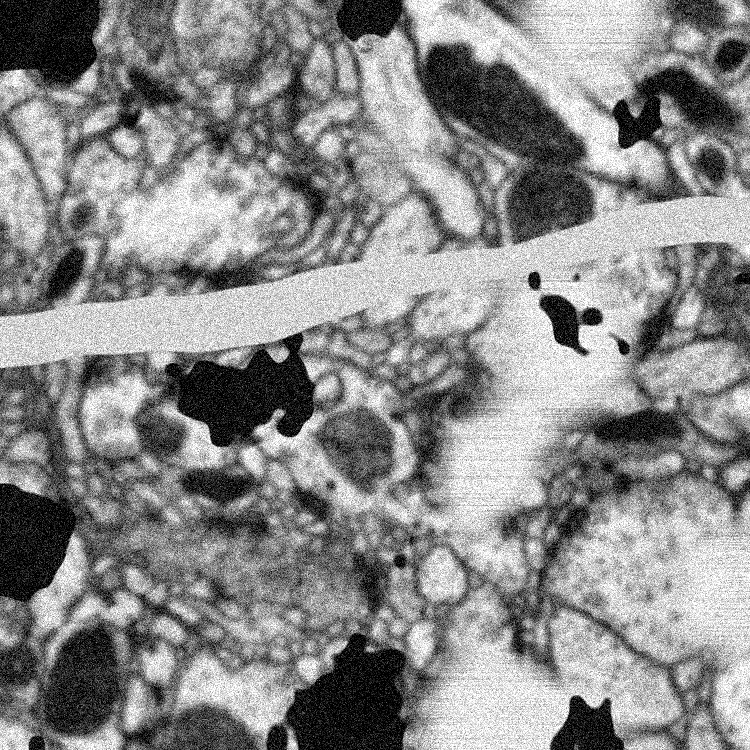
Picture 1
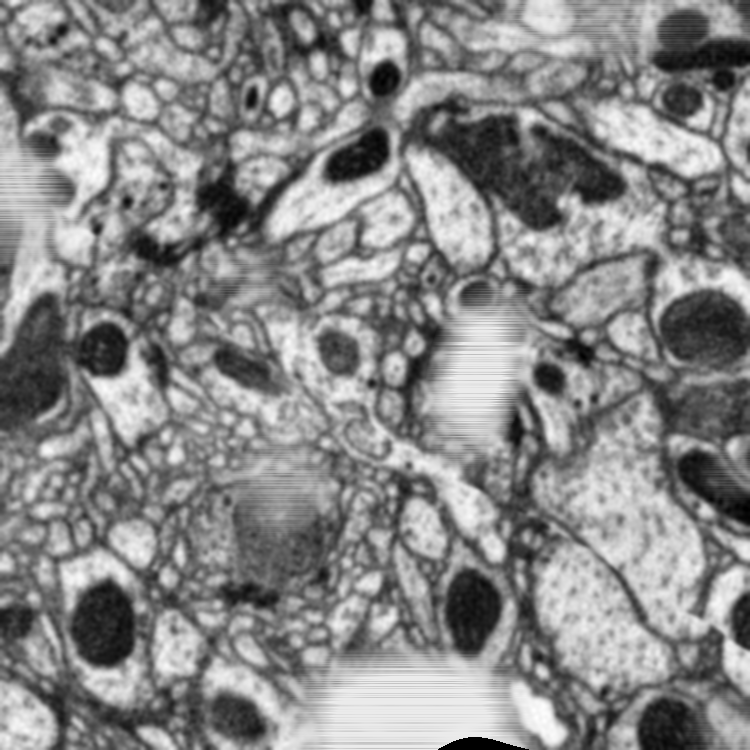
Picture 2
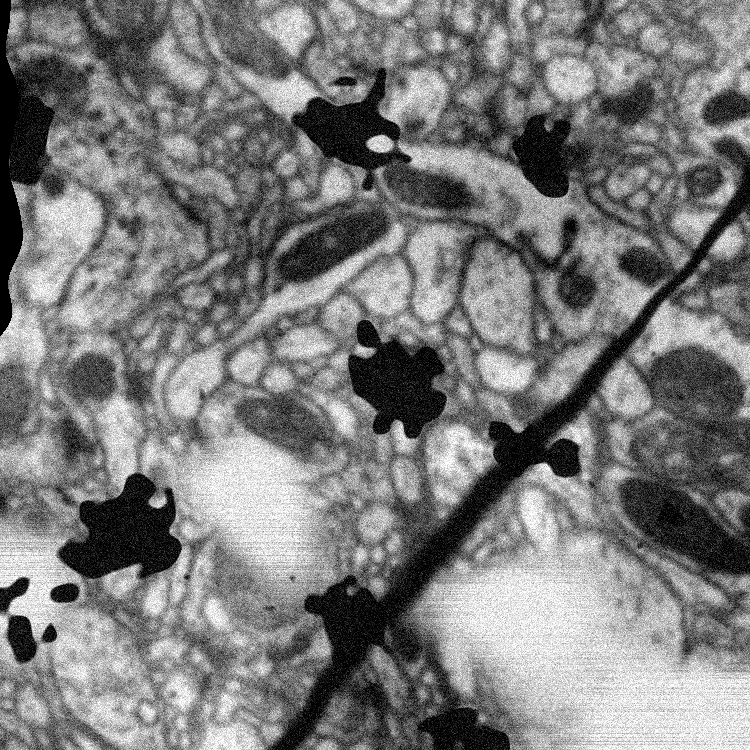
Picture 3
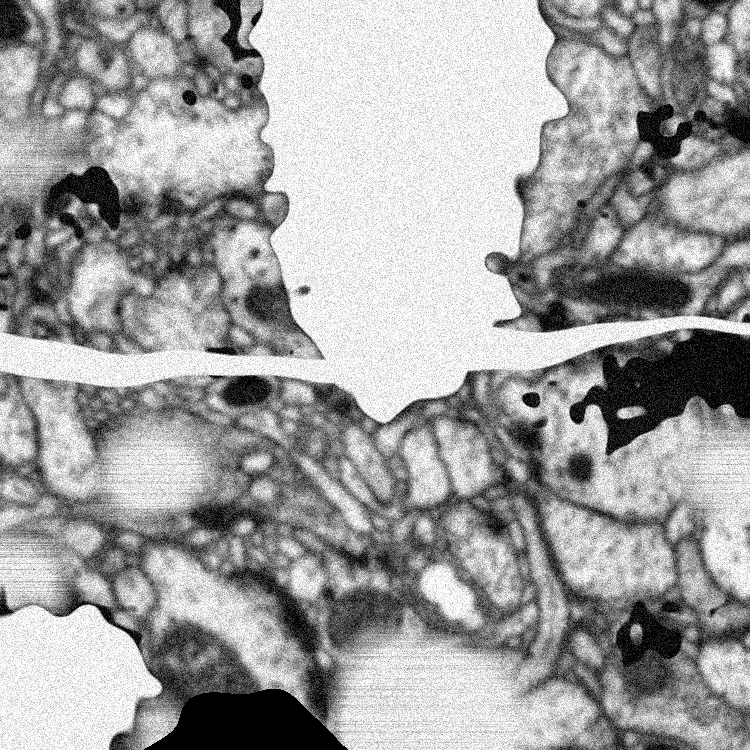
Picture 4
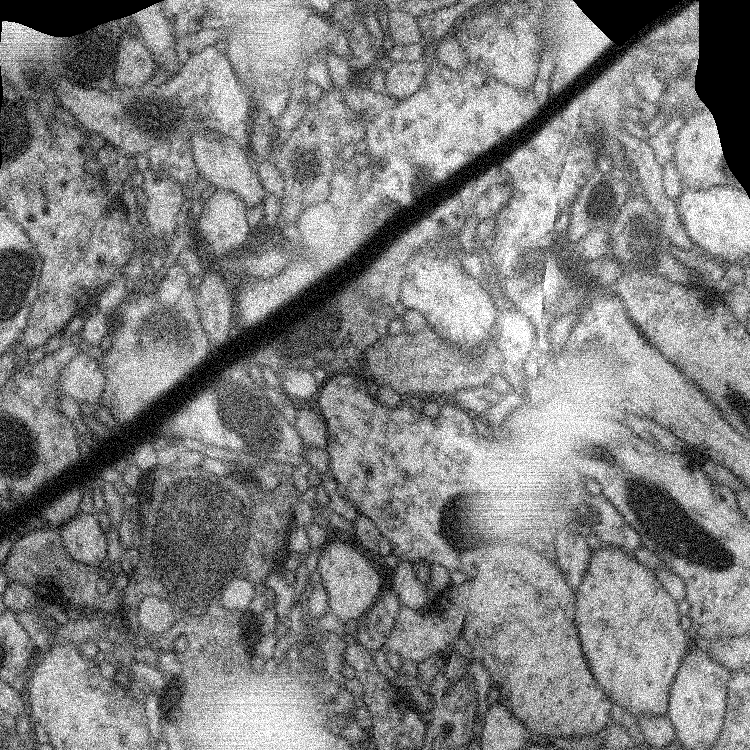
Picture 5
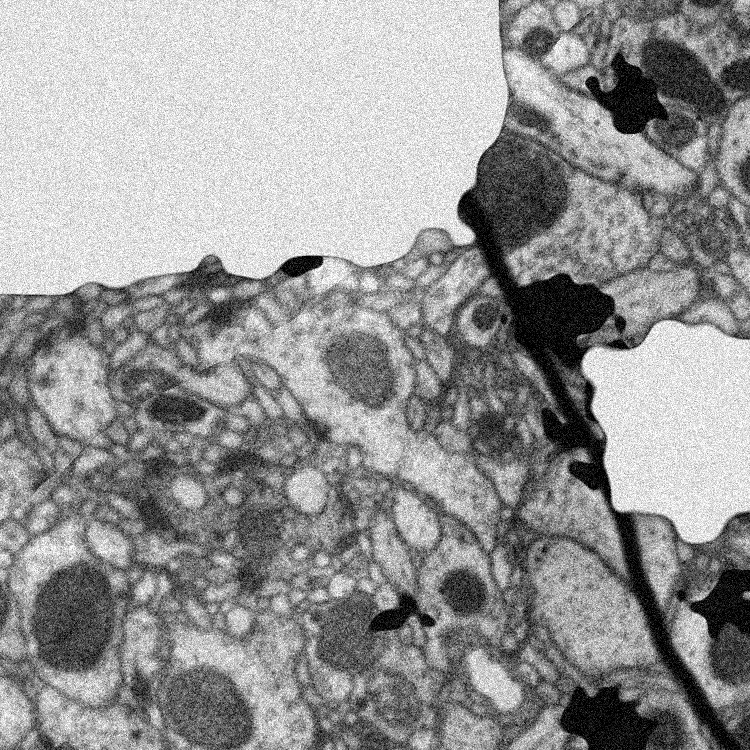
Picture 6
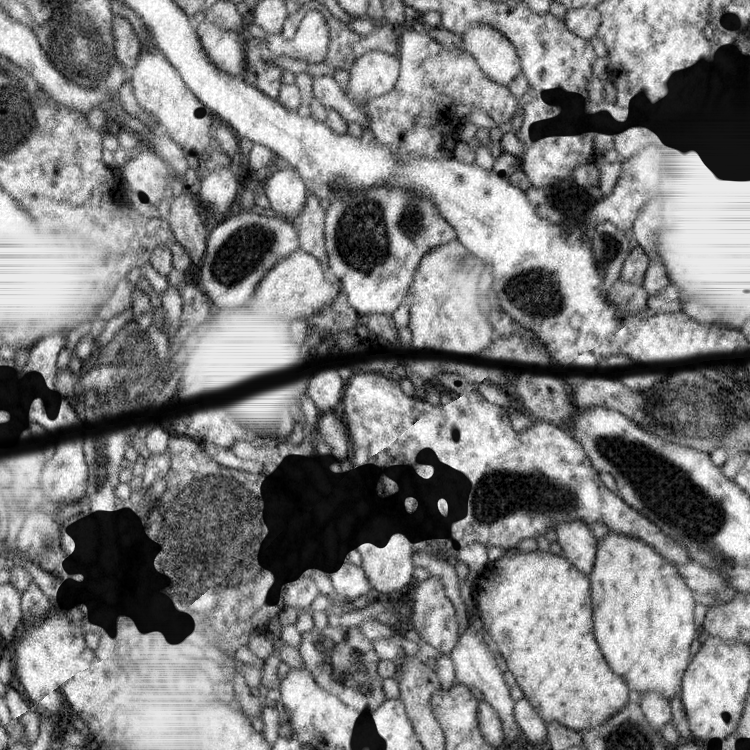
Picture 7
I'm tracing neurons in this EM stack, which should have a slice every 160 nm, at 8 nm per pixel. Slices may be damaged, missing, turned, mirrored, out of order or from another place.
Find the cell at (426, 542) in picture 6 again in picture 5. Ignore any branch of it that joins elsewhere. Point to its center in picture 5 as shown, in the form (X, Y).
(352, 581)

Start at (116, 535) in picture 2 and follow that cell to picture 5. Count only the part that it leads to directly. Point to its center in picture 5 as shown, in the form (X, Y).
(86, 541)

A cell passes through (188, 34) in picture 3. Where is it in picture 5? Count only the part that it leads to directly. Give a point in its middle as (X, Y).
(135, 67)

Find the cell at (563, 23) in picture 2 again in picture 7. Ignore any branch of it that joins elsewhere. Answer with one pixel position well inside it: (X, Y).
(498, 58)

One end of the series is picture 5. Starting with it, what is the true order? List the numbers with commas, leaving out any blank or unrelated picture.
5, 7, 3, 2, 6, 1, 4

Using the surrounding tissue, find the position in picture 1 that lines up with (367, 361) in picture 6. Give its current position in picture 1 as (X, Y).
(360, 443)

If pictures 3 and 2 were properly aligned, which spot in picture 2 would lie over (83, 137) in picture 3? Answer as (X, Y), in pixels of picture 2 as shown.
(60, 98)

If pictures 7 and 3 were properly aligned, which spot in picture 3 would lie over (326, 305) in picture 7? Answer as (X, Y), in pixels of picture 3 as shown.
(382, 304)

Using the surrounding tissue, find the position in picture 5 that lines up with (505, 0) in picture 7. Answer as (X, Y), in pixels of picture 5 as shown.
(525, 11)

